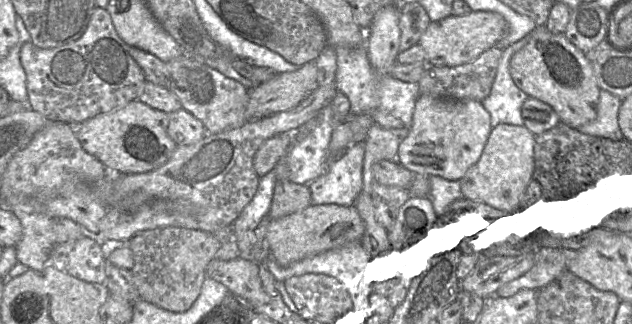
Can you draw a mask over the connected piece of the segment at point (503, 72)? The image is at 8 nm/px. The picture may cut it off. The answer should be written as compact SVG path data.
M529 35L503 50L491 92L480 102L490 115L492 128L499 124L524 126L521 109L529 97L514 83L510 74L510 61L528 41Z

